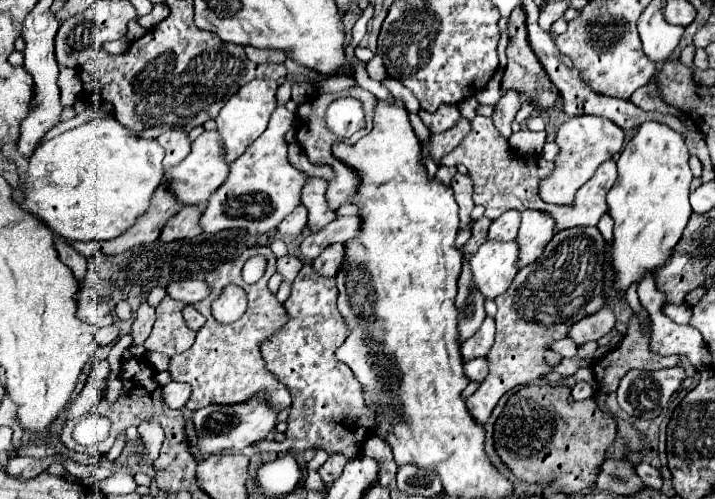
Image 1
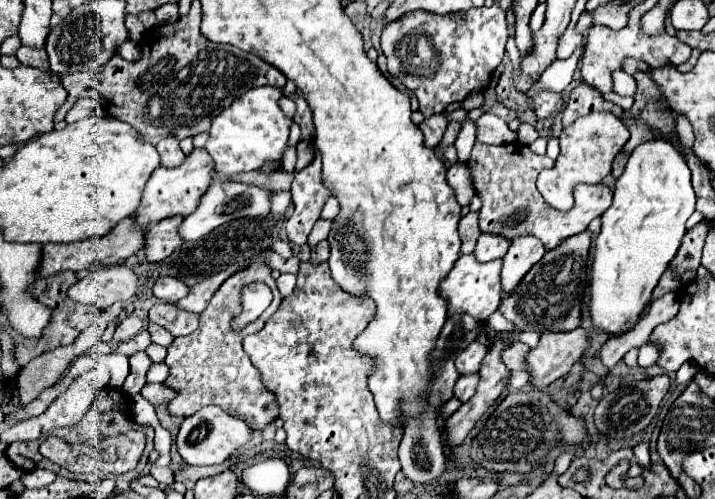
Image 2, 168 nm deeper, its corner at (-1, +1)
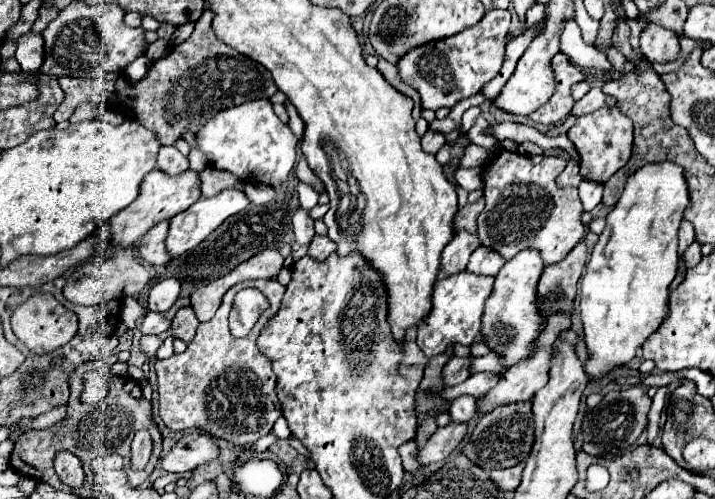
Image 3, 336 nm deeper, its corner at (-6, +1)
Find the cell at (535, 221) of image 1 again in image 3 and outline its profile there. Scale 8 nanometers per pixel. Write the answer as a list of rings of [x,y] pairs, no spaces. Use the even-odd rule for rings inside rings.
[[[524,249],[514,259],[506,261],[494,279],[492,297],[484,303],[480,337],[482,343],[502,359],[502,367],[512,367],[526,361],[536,351],[536,337],[546,323],[546,315],[536,305],[536,285],[544,271],[544,263],[538,251]]]

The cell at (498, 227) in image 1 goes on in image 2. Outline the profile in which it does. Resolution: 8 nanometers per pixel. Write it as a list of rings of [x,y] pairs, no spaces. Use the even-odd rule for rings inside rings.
[[[481,233],[481,237],[477,239],[477,247],[475,247],[475,257],[479,261],[493,261],[497,257],[503,257],[509,249],[509,239],[503,239],[503,235],[485,235]]]

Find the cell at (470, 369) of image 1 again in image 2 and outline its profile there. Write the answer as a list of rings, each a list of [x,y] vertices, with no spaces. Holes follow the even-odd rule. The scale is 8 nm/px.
[[[479,373],[461,375],[455,383],[455,397],[459,397],[461,401],[469,401],[477,391],[477,383],[479,383]]]

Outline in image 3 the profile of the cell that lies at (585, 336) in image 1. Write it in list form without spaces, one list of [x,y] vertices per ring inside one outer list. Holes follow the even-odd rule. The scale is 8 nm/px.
[[[540,349],[526,363],[518,363],[500,375],[496,387],[492,387],[484,397],[476,399],[478,415],[486,415],[498,405],[530,401],[532,395],[548,383],[550,351]]]

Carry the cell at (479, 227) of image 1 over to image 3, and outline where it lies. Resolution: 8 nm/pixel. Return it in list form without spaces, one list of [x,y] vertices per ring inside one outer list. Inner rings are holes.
[[[478,199],[476,203],[472,203],[472,205],[464,205],[464,207],[460,207],[458,209],[458,213],[456,213],[456,219],[454,219],[454,227],[456,229],[466,229],[466,231],[470,231],[470,233],[476,233],[476,217],[478,217],[478,213],[484,209],[484,203],[482,203],[482,199]]]

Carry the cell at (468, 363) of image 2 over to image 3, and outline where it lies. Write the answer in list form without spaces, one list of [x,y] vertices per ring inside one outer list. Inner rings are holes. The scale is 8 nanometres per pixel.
[[[462,357],[448,359],[448,363],[444,365],[444,385],[454,387],[454,385],[466,381],[470,377],[470,373],[468,373],[470,361],[472,361],[472,357],[468,357],[468,359],[462,359]]]

